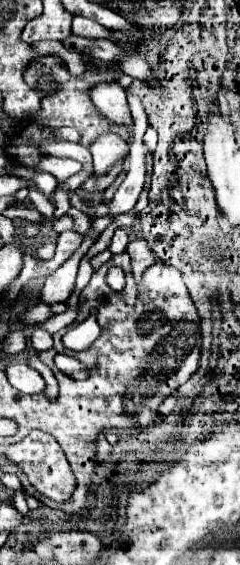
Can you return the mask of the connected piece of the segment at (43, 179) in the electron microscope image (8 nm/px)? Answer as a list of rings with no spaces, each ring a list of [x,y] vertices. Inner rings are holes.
[[[28,172],[26,176],[32,178],[38,188],[44,188],[44,192],[54,192],[56,188],[56,178],[48,172]]]

